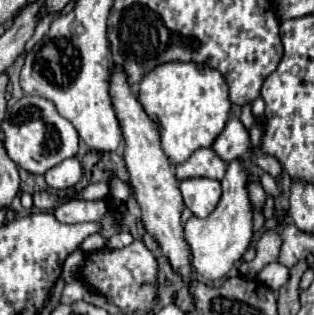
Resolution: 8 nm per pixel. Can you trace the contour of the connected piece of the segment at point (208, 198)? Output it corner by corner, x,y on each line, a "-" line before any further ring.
207,177
183,179
179,183
185,205
193,211
195,217
207,217
221,199
221,183

